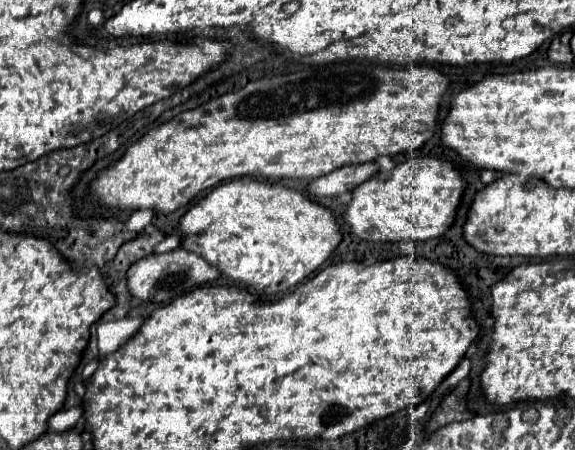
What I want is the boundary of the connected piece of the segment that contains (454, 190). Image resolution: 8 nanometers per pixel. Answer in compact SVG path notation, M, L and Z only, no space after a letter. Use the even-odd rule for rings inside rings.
M415 157L391 171L379 171L355 187L343 217L351 233L365 241L427 241L443 235L453 223L465 185L451 163L435 157Z

